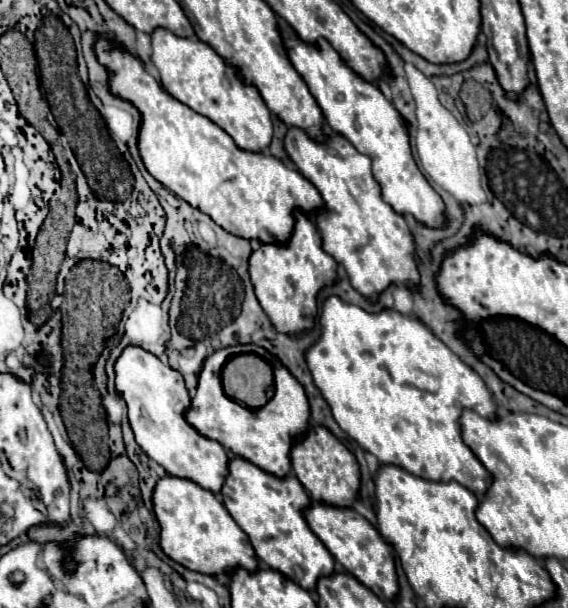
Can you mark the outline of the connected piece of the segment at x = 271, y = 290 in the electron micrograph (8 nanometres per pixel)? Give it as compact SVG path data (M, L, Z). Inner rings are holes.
M297 213L295 231L287 245L261 245L249 259L255 295L279 333L297 335L313 329L317 317L317 295L325 285L337 281L337 263L323 251L321 235L307 215Z

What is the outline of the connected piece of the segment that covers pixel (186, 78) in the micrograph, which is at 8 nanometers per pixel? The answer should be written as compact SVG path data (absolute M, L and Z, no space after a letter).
M155 29L151 35L153 55L151 61L161 75L161 83L165 91L191 107L193 111L205 115L223 131L227 131L239 149L251 153L263 153L269 149L273 137L273 123L267 105L255 87L243 85L235 75L235 69L229 67L223 57L219 57L209 45L199 39L183 39L175 37L167 29Z

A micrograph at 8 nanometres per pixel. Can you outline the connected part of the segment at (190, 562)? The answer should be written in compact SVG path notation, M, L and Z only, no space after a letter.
M167 475L155 485L153 507L161 525L161 547L173 561L181 563L183 567L207 575L231 573L237 567L257 569L259 559L255 549L249 545L247 535L211 491L189 479Z

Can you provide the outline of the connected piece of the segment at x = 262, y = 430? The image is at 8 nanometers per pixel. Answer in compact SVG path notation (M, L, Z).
M233 345L233 347L223 347L215 351L203 365L203 371L199 375L199 387L197 395L191 401L191 409L187 411L187 421L207 439L219 441L229 453L235 457L247 459L261 467L263 471L275 475L275 477L287 477L291 471L291 447L293 441L299 441L307 429L309 429L309 401L305 397L303 385L277 361L277 357L271 355L271 367L275 371L275 397L267 401L265 407L261 409L249 409L245 405L235 403L223 393L221 385L221 369L231 359L233 355L239 353L257 353L257 355L269 355L263 347L259 345Z

